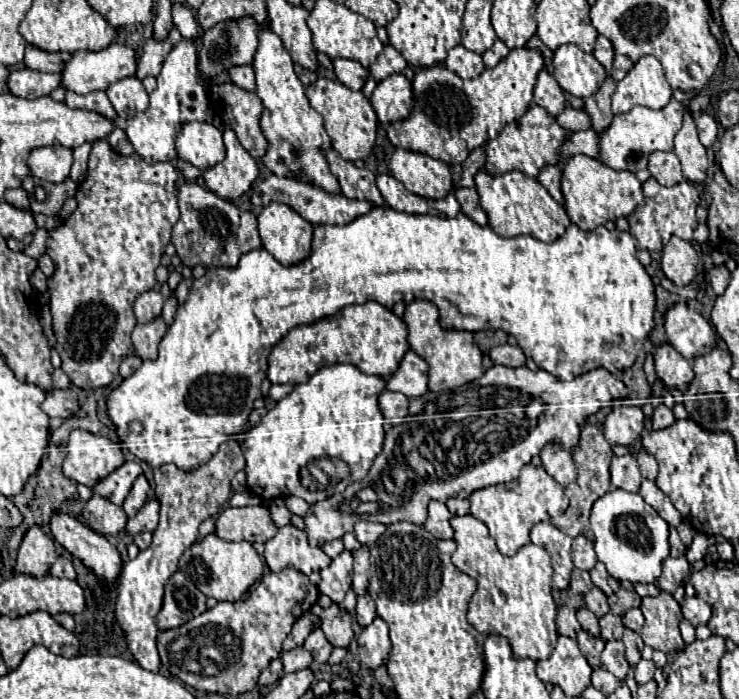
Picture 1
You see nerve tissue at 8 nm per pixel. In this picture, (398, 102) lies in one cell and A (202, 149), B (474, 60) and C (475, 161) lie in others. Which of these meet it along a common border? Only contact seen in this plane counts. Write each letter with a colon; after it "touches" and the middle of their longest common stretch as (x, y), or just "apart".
A: apart
B: apart
C: apart

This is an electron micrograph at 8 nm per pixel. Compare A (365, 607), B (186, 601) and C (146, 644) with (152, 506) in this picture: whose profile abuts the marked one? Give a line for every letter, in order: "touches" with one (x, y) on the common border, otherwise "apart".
A: apart
B: apart
C: touches (159, 511)

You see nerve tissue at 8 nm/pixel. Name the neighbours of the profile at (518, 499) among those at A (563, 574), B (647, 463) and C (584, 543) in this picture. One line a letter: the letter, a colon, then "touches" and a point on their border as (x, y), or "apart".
A: touches (532, 527)
B: apart
C: apart

